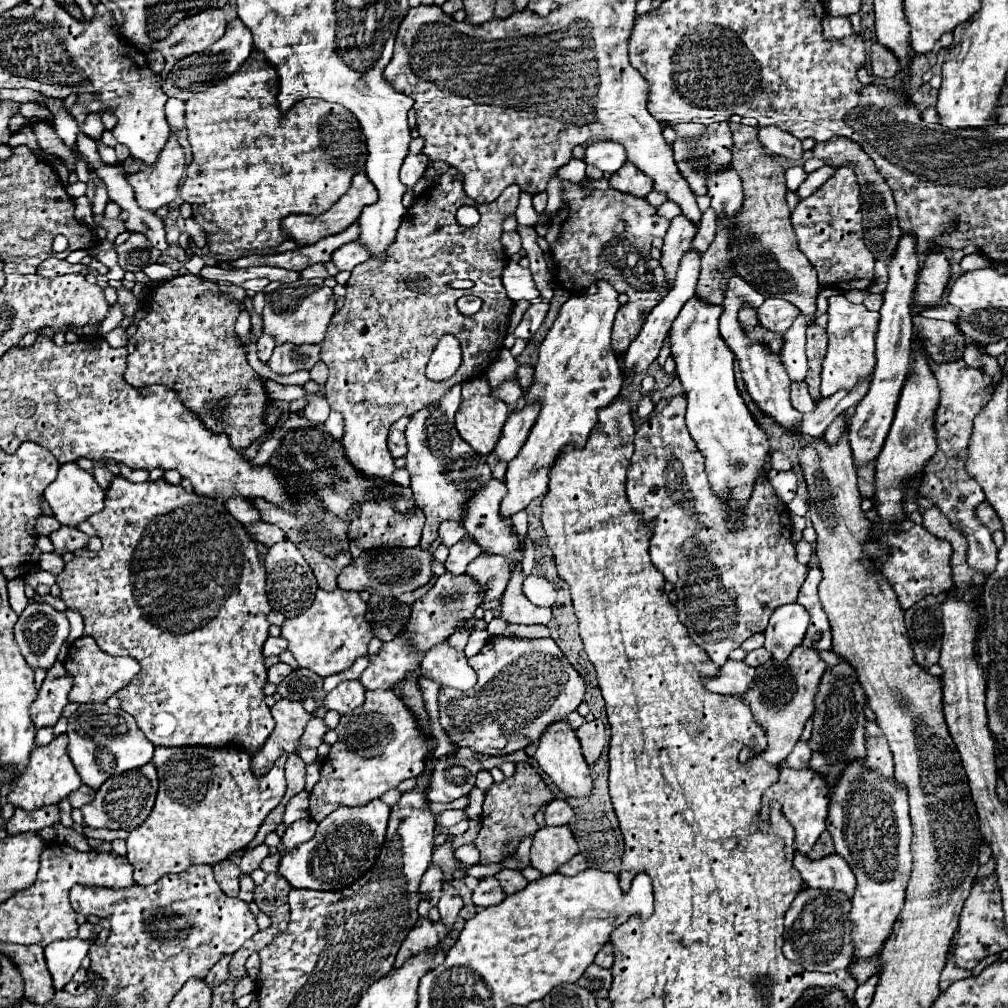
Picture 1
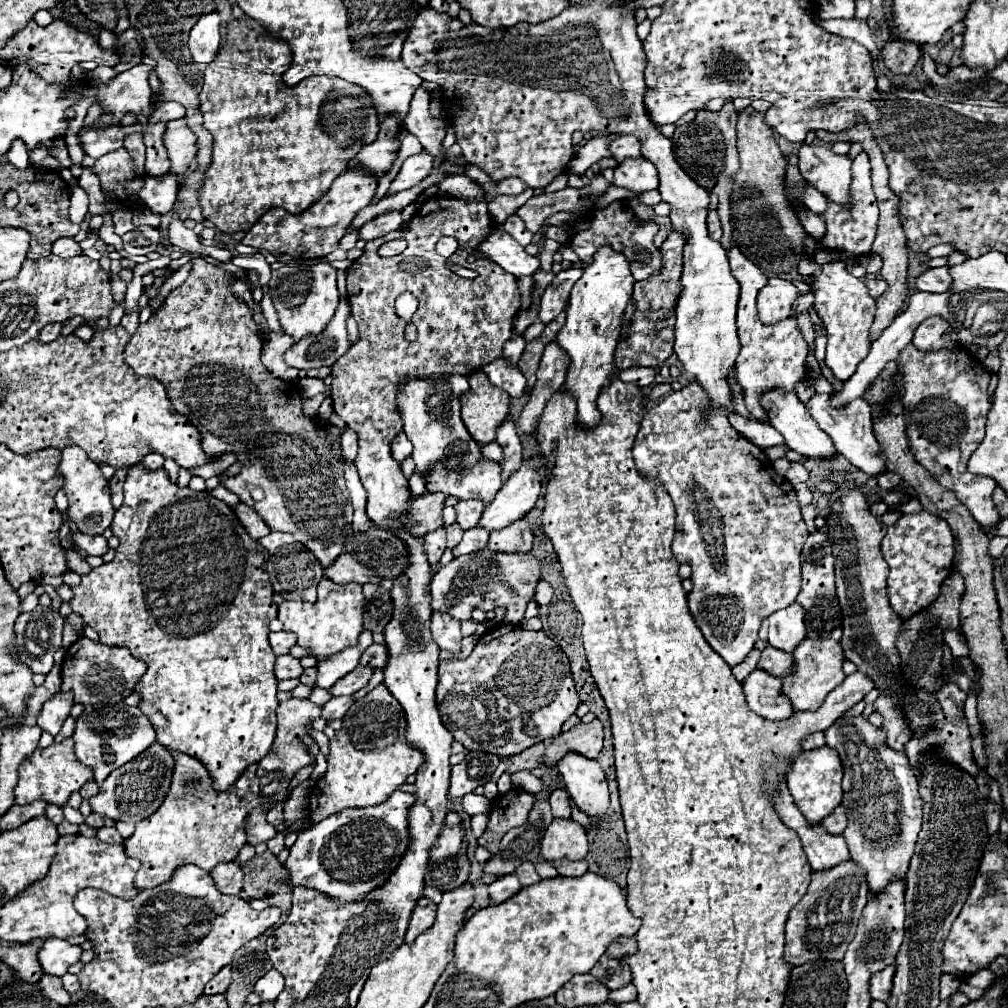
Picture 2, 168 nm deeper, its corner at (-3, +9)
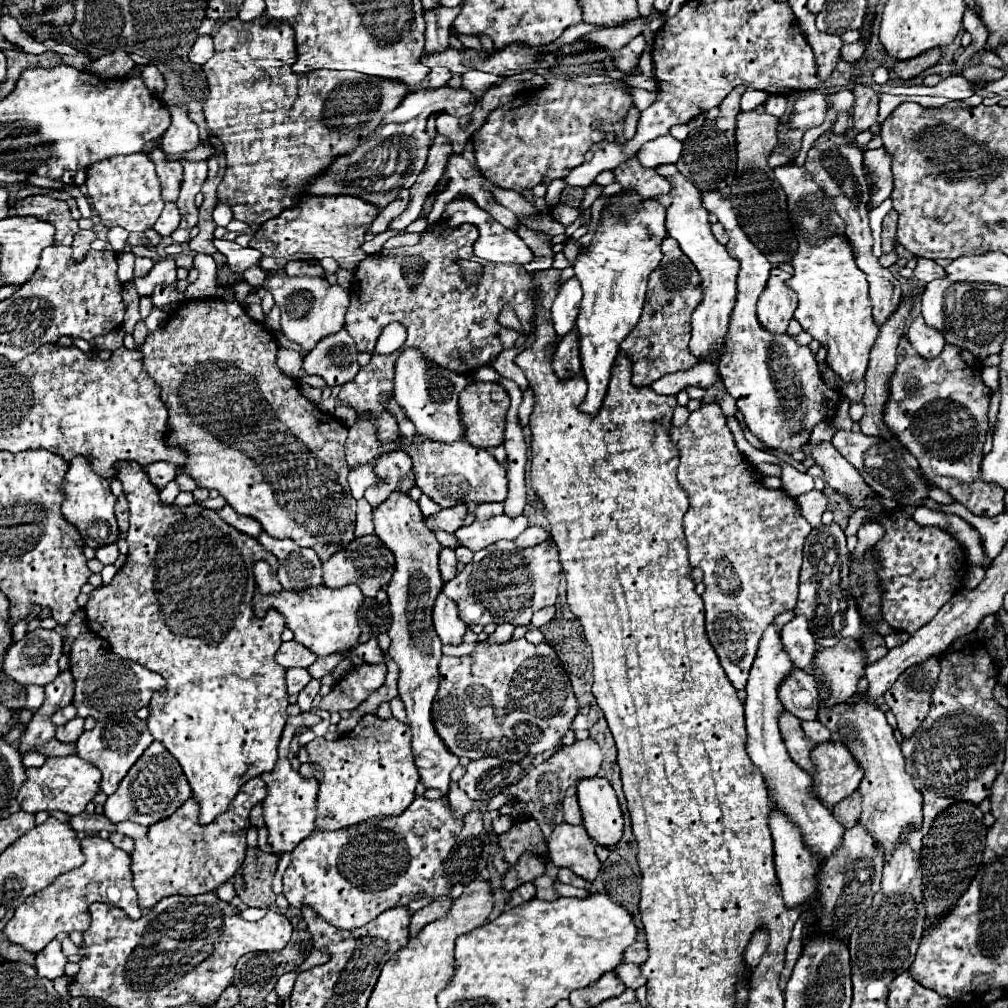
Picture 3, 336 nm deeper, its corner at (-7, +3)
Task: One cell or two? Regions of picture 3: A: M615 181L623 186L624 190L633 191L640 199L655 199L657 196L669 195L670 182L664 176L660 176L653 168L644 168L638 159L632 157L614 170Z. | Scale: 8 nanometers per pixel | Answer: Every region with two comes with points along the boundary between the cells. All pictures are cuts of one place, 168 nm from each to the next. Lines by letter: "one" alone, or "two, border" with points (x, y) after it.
A: one

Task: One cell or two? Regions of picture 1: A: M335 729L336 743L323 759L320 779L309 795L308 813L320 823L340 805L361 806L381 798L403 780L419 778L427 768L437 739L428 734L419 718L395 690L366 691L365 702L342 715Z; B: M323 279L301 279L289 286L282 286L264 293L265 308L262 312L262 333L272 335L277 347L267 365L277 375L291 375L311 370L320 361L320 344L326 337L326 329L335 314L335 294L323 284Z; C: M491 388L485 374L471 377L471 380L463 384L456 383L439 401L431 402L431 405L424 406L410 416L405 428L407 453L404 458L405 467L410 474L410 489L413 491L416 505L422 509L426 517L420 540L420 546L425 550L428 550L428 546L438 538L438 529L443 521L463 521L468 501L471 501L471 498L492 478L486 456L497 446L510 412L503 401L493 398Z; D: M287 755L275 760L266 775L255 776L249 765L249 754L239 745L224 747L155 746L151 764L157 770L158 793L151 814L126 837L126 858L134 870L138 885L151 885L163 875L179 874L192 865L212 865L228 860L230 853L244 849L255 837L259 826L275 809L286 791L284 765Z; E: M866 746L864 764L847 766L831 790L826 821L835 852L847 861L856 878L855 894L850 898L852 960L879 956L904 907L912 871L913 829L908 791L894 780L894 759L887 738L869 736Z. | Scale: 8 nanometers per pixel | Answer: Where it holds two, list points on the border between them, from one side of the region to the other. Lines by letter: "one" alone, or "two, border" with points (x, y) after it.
A: one
B: two, border (277, 344), (282, 342), (319, 344)
C: two, border (462, 384), (461, 400), (453, 415), (454, 425), (458, 434), (479, 454), (485, 456)
D: one
E: two, border (864, 764), (872, 771), (878, 772), (887, 778), (893, 778)

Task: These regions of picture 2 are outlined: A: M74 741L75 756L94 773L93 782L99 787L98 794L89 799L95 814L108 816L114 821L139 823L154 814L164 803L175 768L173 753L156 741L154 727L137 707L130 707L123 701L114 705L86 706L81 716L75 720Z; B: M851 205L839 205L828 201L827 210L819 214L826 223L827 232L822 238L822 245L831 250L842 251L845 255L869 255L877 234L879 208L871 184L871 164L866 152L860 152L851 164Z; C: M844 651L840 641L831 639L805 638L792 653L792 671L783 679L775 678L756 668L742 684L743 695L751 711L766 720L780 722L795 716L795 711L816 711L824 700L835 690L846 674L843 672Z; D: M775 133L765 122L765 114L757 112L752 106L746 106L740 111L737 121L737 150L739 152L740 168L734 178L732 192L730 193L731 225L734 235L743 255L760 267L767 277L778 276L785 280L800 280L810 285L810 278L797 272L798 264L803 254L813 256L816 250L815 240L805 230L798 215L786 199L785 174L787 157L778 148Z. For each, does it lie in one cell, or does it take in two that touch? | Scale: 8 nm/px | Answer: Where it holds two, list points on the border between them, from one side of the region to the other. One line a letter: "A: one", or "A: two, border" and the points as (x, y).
A: two, border (155, 741), (135, 758), (114, 770), (98, 786)
B: one
C: two, border (782, 680), (782, 691), (789, 698), (794, 711)
D: one

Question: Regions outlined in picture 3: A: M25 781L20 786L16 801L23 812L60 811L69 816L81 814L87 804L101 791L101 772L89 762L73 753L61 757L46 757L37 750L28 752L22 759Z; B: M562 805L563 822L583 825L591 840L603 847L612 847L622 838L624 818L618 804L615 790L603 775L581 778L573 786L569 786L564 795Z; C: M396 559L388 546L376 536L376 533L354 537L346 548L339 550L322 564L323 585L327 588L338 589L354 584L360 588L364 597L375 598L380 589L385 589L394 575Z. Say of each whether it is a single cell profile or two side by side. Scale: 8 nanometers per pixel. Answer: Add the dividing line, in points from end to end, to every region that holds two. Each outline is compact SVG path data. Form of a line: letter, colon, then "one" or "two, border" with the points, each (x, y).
A: two, border (46, 757), (38, 767), (30, 766), (25, 768)
B: two, border (575, 784), (578, 809), (581, 813), (583, 824)
C: one

